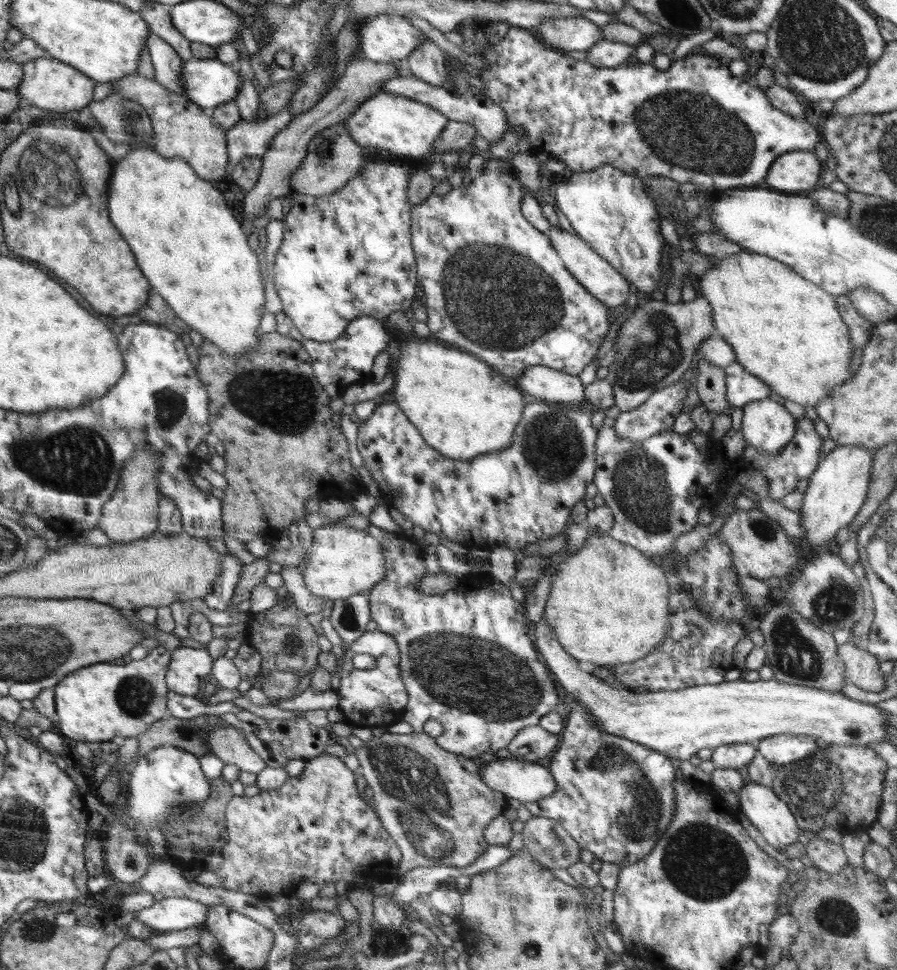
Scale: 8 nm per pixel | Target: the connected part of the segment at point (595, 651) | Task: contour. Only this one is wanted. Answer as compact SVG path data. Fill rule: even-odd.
M608 533L591 534L580 550L557 566L543 618L552 627L554 638L578 662L592 662L606 667L625 665L645 657L667 637L671 588L665 572L653 560L633 546L624 544Z

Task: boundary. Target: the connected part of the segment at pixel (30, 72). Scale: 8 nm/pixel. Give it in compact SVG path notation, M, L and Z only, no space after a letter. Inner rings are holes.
M48 56L21 63L21 69L23 79L15 89L21 100L31 102L38 108L48 110L60 108L60 112L68 110L82 112L94 98L97 82L69 63Z

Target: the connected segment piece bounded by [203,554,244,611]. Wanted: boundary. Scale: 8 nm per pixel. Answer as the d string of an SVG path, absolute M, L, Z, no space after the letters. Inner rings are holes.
M229 554L221 556L221 573L214 579L213 588L203 598L208 608L224 611L232 602L235 586L239 581L239 574L244 564L240 559L235 559Z

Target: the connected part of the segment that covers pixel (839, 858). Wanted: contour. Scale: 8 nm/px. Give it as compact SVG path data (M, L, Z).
M811 837L811 841L805 845L806 855L812 861L815 868L830 874L838 874L850 865L842 844L835 844L819 837Z

